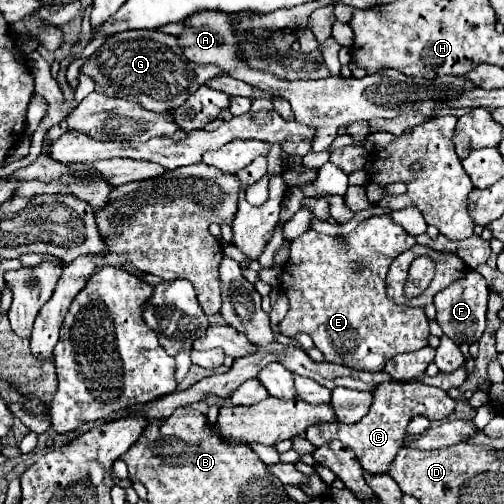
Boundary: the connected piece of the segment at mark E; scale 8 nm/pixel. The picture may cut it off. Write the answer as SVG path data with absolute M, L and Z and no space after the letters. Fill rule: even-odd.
M372 216L372 218L364 220L362 224L358 224L358 228L356 228L354 232L346 234L344 242L340 242L340 240L334 238L334 236L326 236L326 234L320 234L320 232L314 232L314 230L308 230L308 232L304 232L302 236L298 236L298 238L290 244L290 260L288 260L288 264L282 268L282 290L284 290L284 294L286 294L288 300L290 300L290 310L288 310L286 318L280 322L282 334L294 338L298 332L306 332L306 334L314 340L314 346L324 354L324 360L326 360L326 362L344 364L344 366L354 368L354 370L370 370L370 372L384 370L386 362L388 362L390 358L394 358L396 354L402 354L402 352L416 352L416 350L428 346L430 328L428 328L428 318L426 318L424 310L422 310L422 308L406 308L406 306L394 304L394 302L386 296L386 286L384 286L386 272L388 272L388 266L392 264L392 260L394 260L396 256L400 256L402 250L410 250L414 244L416 244L414 236L406 234L404 228L398 226L396 222L392 222L390 216ZM354 262L362 262L362 264L364 264L364 270L362 270L362 272L356 272L356 270L354 270Z

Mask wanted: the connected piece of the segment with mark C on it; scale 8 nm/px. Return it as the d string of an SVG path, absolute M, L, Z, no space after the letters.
M382 382L380 388L374 390L372 406L368 414L352 424L346 426L342 422L326 422L324 426L310 426L306 430L306 440L314 446L324 446L332 440L340 440L352 448L368 474L386 474L392 458L396 458L398 450L404 446L406 426L414 416L426 416L428 420L442 420L454 412L454 400L436 386L426 386L422 382Z

